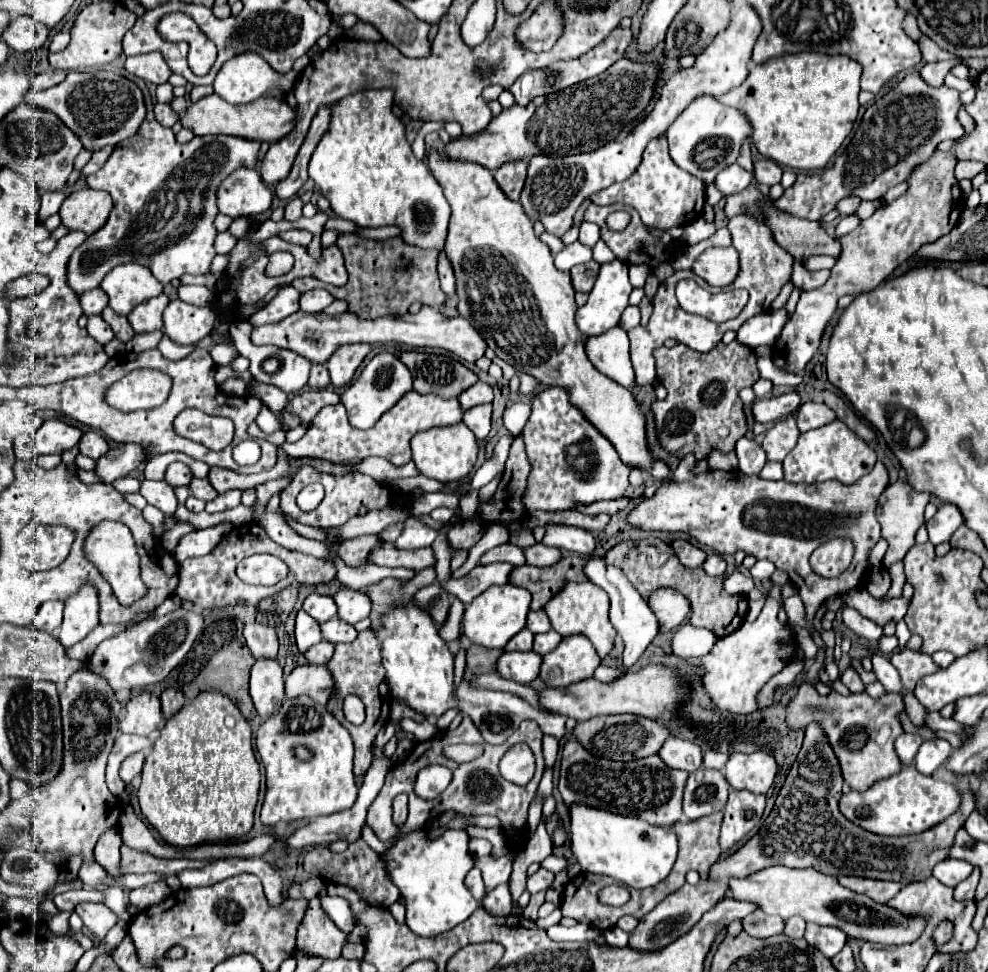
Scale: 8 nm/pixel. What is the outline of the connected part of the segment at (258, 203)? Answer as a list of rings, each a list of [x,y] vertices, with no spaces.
[[[252,168],[234,170],[218,188],[218,208],[232,218],[262,214],[270,204],[272,192]]]

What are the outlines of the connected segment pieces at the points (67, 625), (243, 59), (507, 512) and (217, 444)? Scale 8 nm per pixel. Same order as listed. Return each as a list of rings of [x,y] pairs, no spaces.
[[[86,586],[64,604],[64,620],[58,630],[58,640],[64,648],[74,646],[98,626],[98,596]]]
[[[242,52],[242,54],[234,56],[232,60],[228,60],[220,68],[220,72],[218,72],[216,80],[214,80],[214,92],[218,96],[222,96],[230,104],[250,104],[250,102],[266,96],[272,90],[280,90],[282,94],[290,92],[292,86],[296,84],[296,80],[298,80],[296,70],[280,74],[274,68],[270,68],[270,64],[258,52]]]
[[[520,434],[514,438],[510,446],[506,470],[494,498],[490,500],[490,504],[480,502],[476,518],[482,518],[486,522],[502,522],[502,524],[520,520],[524,516],[524,508],[518,502],[526,488],[528,472],[530,472],[530,462],[526,460],[522,434]]]
[[[184,410],[174,420],[174,432],[196,440],[210,450],[224,450],[234,438],[234,422],[228,418],[214,418],[198,410]]]

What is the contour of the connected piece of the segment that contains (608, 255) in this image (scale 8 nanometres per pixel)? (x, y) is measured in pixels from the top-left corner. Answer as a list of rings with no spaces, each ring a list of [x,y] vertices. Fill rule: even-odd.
[[[600,240],[592,250],[594,250],[594,260],[596,260],[598,264],[606,264],[606,262],[612,262],[612,260],[616,258],[616,256],[606,248],[606,244],[604,244],[602,240]]]

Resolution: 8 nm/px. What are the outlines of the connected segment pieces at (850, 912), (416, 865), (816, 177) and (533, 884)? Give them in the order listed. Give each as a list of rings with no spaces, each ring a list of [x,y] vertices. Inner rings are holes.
[[[770,866],[746,878],[732,878],[730,894],[732,898],[756,904],[766,914],[778,914],[784,920],[790,916],[802,916],[806,922],[820,926],[838,926],[852,938],[874,940],[886,946],[906,944],[918,938],[924,928],[922,920],[904,918],[900,912],[894,912],[892,908],[886,908],[868,896],[850,892],[848,888],[840,886],[834,876],[826,876],[814,868],[794,870],[786,866]]]
[[[426,828],[398,832],[394,844],[380,854],[386,874],[400,890],[406,906],[406,926],[416,936],[438,936],[462,924],[480,904],[464,884],[466,874],[474,868],[474,856],[468,850],[468,834],[460,828],[448,828],[436,840],[430,840]]]
[[[918,72],[908,74],[894,90],[868,106],[852,142],[830,168],[814,174],[800,172],[796,182],[768,204],[796,218],[820,220],[834,210],[844,196],[854,194],[862,200],[882,198],[888,188],[908,180],[910,172],[926,162],[942,140],[958,140],[964,136],[964,128],[956,118],[958,104],[956,90],[946,86],[930,88]]]
[[[538,870],[536,874],[528,876],[528,892],[530,894],[536,894],[540,890],[546,890],[554,880],[554,874],[548,872],[548,870]]]

